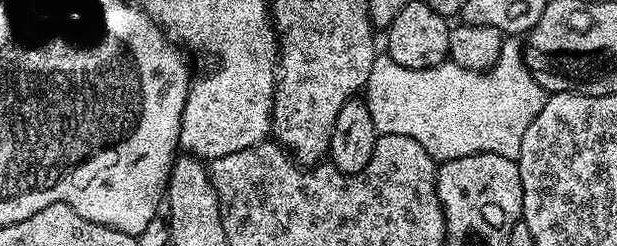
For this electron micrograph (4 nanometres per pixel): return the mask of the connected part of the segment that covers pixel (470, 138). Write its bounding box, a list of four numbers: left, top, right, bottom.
[373,38,545,162]

